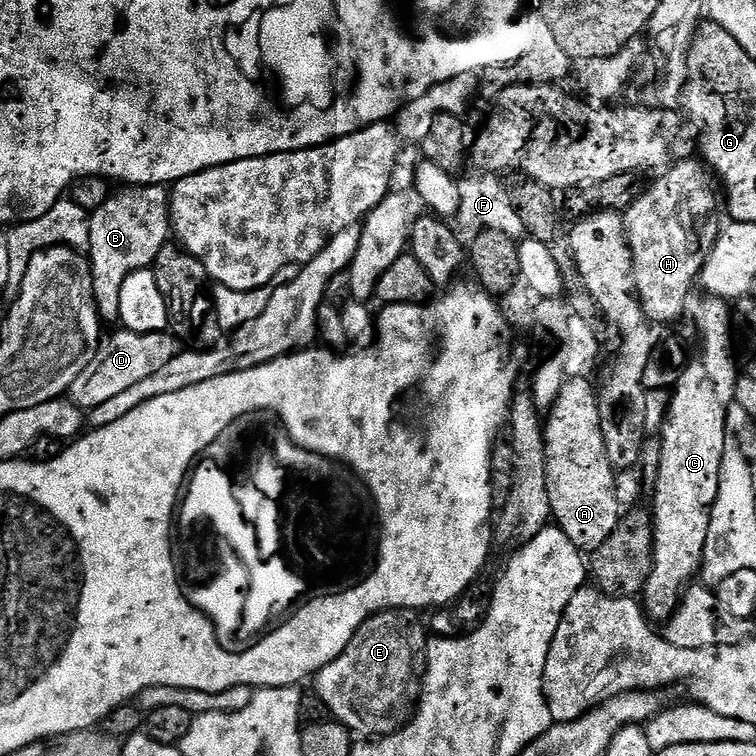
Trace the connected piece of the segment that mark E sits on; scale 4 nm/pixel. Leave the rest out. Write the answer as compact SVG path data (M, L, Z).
M408 610L372 613L358 626L338 658L331 660L314 677L316 696L328 707L332 715L329 717L357 737L390 736L399 732L410 719L414 689L418 684L416 659L419 656L421 659L426 644L426 635L412 616L415 615Z

